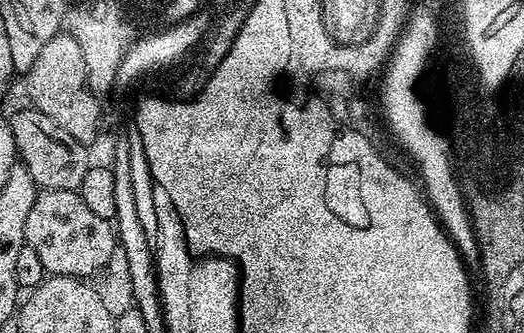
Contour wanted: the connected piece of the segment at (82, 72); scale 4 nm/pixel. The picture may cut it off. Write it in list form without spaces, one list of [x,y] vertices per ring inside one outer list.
[[[68,31],[59,32],[51,38],[43,51],[39,51],[27,74],[32,108],[43,111],[43,115],[51,115],[54,123],[63,127],[71,139],[86,147],[92,146],[101,129],[101,109],[93,98],[96,97],[94,90],[88,86],[88,75],[83,50]]]

